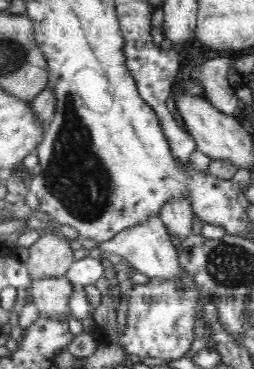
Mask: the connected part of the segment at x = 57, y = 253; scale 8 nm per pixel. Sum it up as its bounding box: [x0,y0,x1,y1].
[25,234,74,280]

